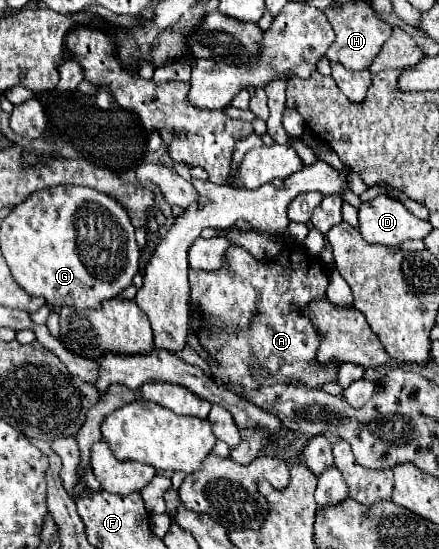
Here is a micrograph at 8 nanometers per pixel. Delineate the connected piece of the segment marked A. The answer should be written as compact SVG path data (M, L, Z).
M286 243L282 247L282 253L276 261L260 261L260 259L254 259L244 247L232 247L232 251L228 253L228 263L226 267L218 269L218 271L196 271L196 269L190 269L190 301L192 303L198 303L200 309L202 309L202 317L204 317L204 329L200 331L200 345L210 353L210 357L214 357L218 361L218 365L210 365L212 369L212 375L214 379L218 379L220 383L238 383L242 387L248 387L248 389L254 389L254 387L262 387L262 385L272 385L272 383L292 383L292 385L304 385L304 387L310 387L310 389L322 389L324 383L328 381L334 381L334 371L338 371L338 363L334 365L320 365L316 361L316 351L318 351L318 343L320 343L320 333L314 331L312 323L298 313L300 307L304 307L308 301L314 301L314 299L324 299L326 297L326 287L328 287L328 273L324 269L324 263L318 259L318 257L312 257L310 253L306 253L298 243Z

